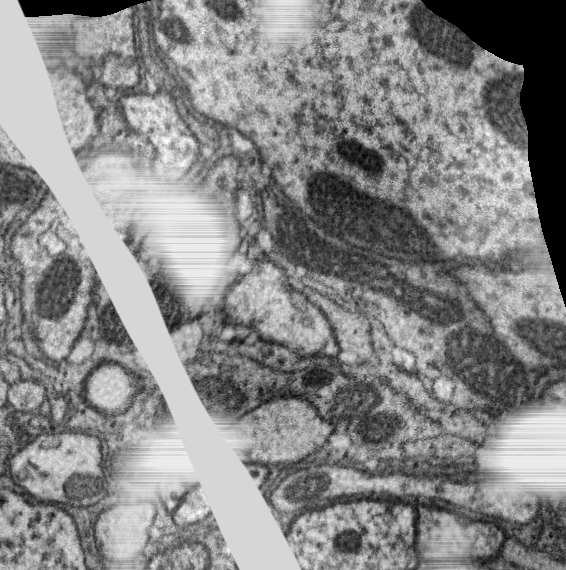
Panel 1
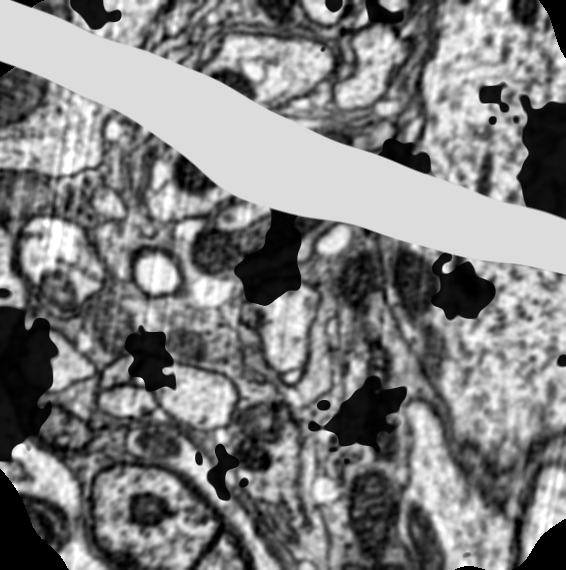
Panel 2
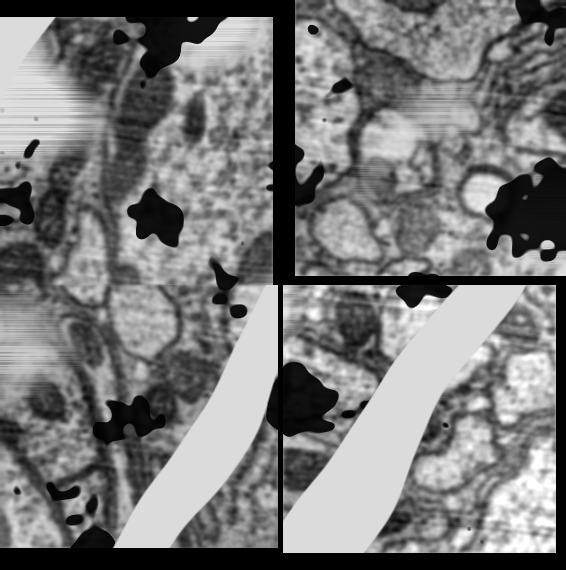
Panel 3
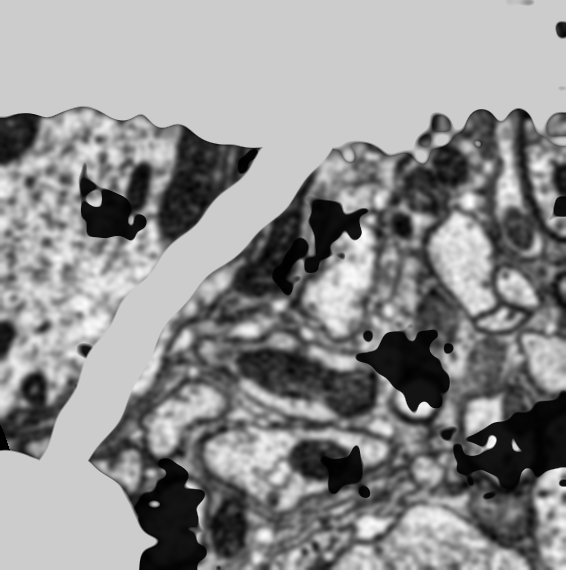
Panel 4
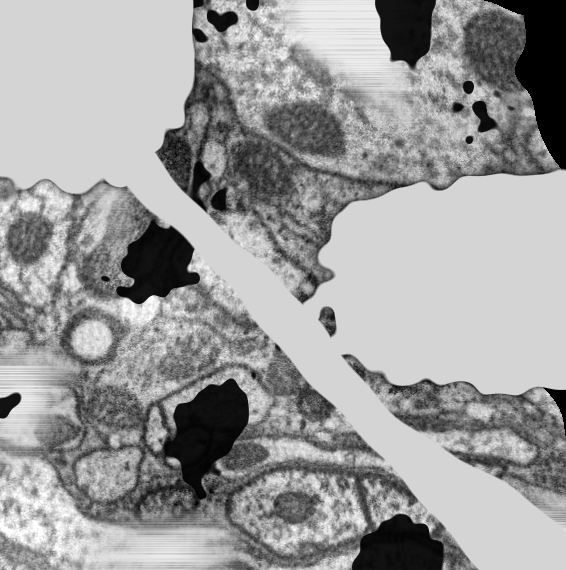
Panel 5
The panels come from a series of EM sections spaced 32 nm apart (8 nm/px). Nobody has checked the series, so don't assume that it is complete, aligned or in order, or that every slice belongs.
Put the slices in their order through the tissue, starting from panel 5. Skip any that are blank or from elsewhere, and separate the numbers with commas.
5, 2, 3, 4, 1

